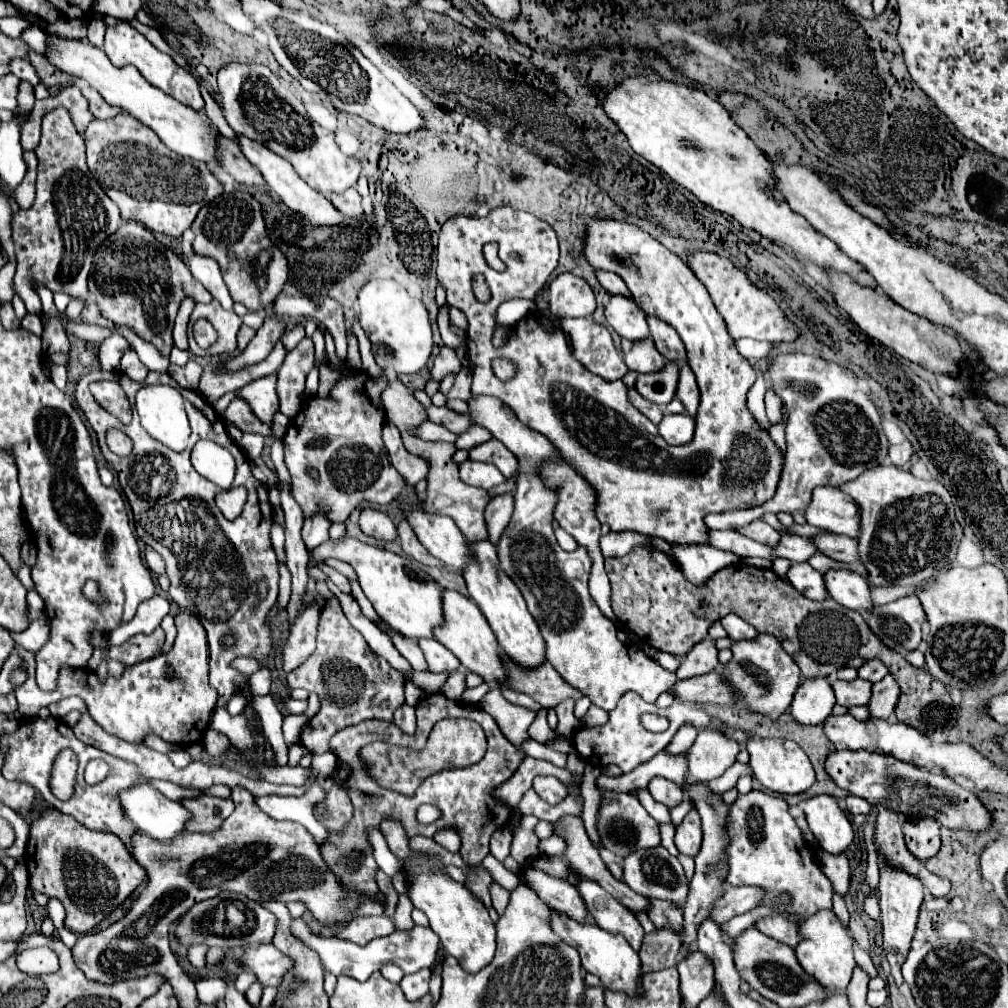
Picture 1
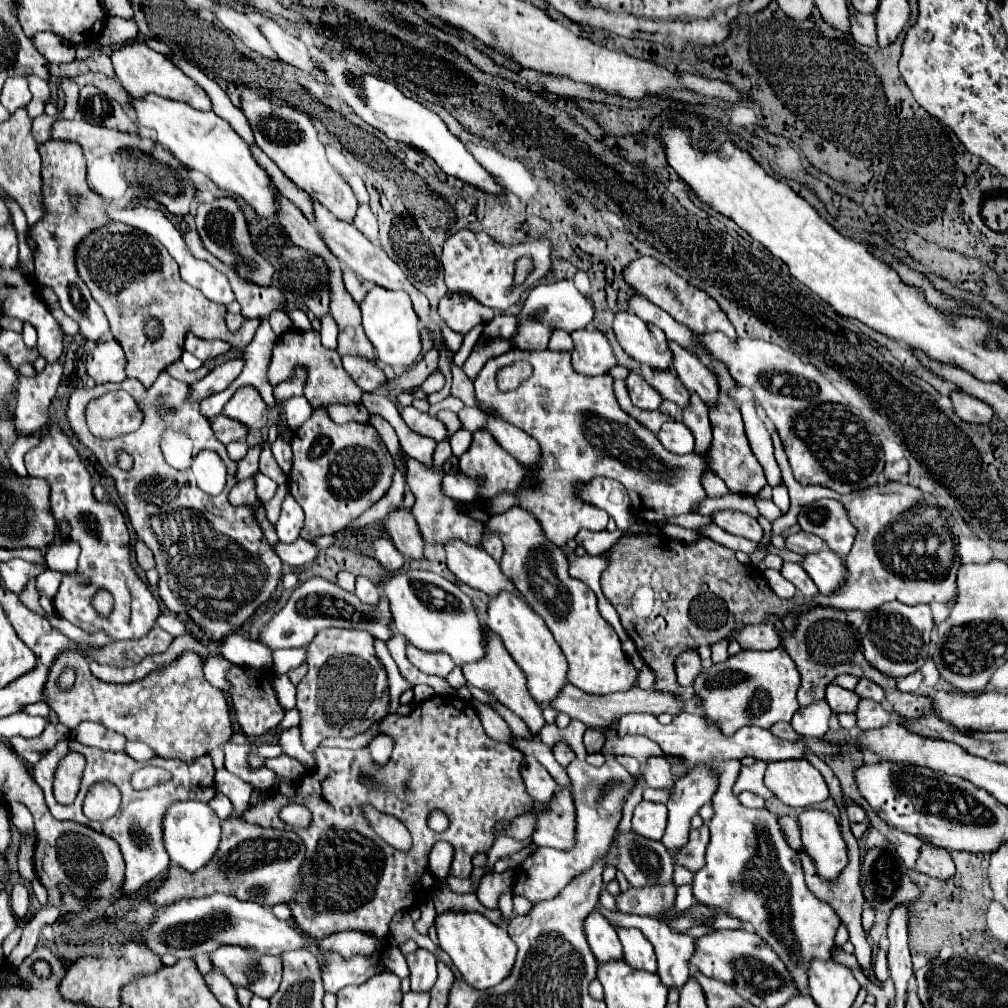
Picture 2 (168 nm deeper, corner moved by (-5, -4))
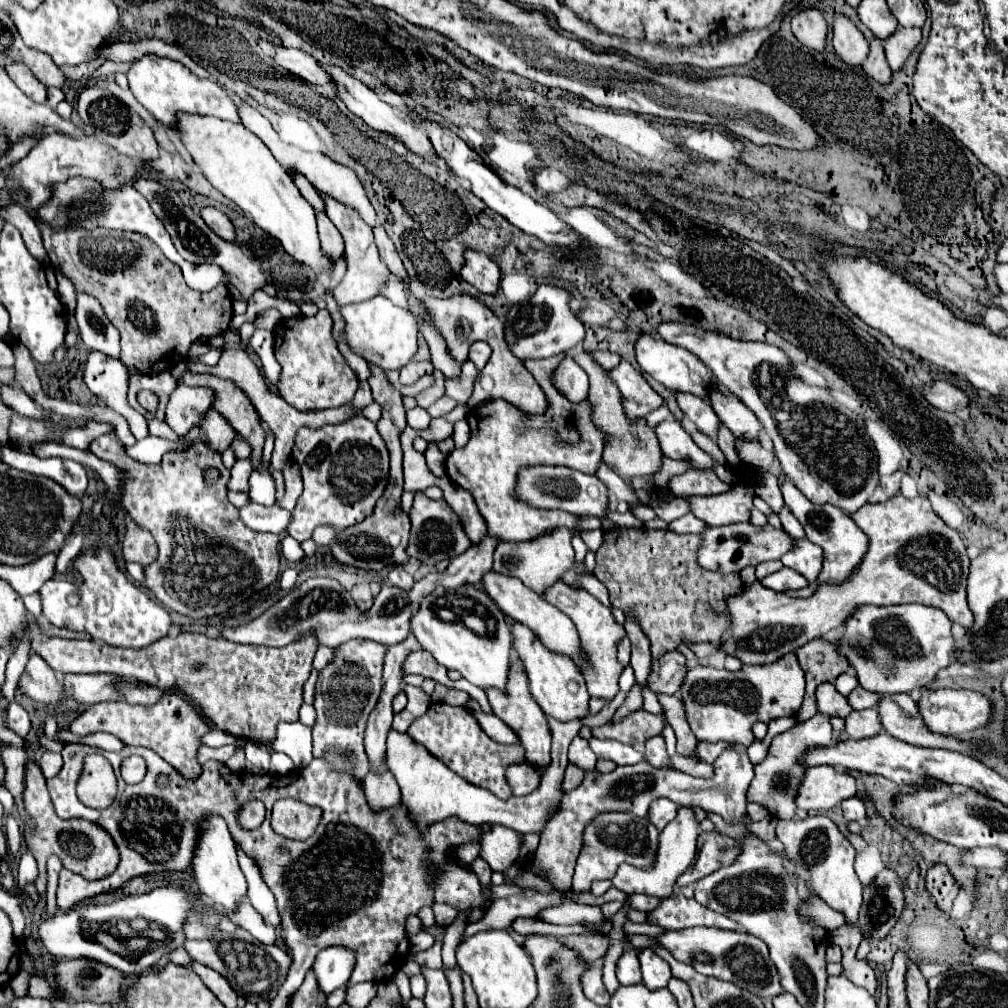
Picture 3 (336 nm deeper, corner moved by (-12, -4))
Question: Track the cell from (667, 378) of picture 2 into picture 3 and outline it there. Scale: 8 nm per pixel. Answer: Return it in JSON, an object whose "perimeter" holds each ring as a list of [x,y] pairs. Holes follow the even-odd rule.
{"perimeter":[[[684,392],[676,394],[676,402],[682,408],[682,412],[698,426],[698,430],[714,440],[720,420],[718,420],[716,412],[712,410],[710,402],[704,398],[692,396],[692,394],[684,394]]]}

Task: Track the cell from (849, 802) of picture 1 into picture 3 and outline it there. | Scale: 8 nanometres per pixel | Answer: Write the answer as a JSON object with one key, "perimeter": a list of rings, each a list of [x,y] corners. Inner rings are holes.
{"perimeter":[[[848,798],[848,800],[844,800],[842,802],[842,810],[844,810],[844,818],[850,822],[850,820],[856,820],[856,822],[860,822],[860,824],[864,824],[866,822],[866,806],[864,806],[864,802],[860,800],[860,798]]]}

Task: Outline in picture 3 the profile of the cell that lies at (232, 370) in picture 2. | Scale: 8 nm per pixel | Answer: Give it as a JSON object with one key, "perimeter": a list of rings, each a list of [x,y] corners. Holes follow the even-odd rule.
{"perimeter":[[[180,382],[166,406],[168,426],[176,434],[186,434],[192,426],[198,424],[198,418],[202,418],[208,412],[208,408],[212,408],[214,396],[216,394],[212,388],[206,388],[206,386],[194,388]]]}

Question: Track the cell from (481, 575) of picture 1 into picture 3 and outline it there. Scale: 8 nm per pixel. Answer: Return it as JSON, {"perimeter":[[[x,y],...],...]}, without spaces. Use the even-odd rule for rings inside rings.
{"perimeter":[[[512,622],[512,636],[514,636],[514,650],[520,656],[520,660],[524,662],[524,668],[528,672],[528,680],[530,680],[530,694],[534,696],[534,700],[540,704],[540,708],[544,710],[546,716],[552,716],[556,720],[574,720],[574,718],[582,718],[588,712],[588,692],[586,692],[586,684],[582,674],[578,672],[574,660],[570,660],[570,656],[562,656],[550,648],[546,648],[540,638],[524,624]]]}

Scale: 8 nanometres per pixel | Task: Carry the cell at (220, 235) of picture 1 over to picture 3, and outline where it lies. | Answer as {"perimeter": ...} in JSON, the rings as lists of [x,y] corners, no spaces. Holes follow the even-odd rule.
{"perimeter":[[[202,208],[202,218],[214,234],[218,234],[220,238],[224,238],[228,242],[236,242],[234,224],[230,222],[230,218],[224,212],[220,212],[218,208]]]}

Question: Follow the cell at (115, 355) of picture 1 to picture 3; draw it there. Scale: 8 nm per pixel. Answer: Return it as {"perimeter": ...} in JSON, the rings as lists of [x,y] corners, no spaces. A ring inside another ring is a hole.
{"perimeter":[[[90,352],[86,368],[84,368],[84,382],[92,390],[92,394],[104,398],[106,406],[120,412],[136,438],[148,436],[148,424],[142,414],[134,412],[126,402],[128,392],[128,368],[112,356],[102,352]]]}

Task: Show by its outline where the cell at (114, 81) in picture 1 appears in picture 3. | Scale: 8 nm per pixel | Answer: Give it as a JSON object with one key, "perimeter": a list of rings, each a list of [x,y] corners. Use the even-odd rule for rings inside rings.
{"perimeter":[[[178,112],[176,118],[178,120],[170,132],[184,144],[206,180],[226,198],[238,204],[256,226],[266,230],[272,238],[280,240],[282,248],[290,256],[312,266],[320,274],[328,274],[330,260],[320,248],[314,210],[300,194],[288,172],[272,156],[268,146],[242,124],[188,112]]]}

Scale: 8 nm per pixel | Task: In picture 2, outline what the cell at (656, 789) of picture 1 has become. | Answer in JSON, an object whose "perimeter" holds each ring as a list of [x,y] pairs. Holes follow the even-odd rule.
{"perimeter":[[[657,756],[649,758],[645,766],[641,768],[641,774],[645,776],[645,782],[651,788],[671,788],[673,786],[671,768],[665,758],[657,758]]]}

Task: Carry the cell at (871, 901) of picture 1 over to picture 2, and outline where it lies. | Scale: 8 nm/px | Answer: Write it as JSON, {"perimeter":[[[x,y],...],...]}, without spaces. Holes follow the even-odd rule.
{"perimeter":[[[881,941],[879,944],[878,954],[876,956],[873,973],[875,977],[884,984],[889,979],[889,970],[887,967],[887,953],[885,948],[885,941]]]}

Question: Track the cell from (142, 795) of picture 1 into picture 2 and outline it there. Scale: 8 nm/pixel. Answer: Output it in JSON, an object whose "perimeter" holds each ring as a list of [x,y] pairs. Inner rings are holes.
{"perimeter":[[[193,800],[175,802],[165,814],[163,834],[167,852],[171,856],[171,864],[177,864],[187,872],[197,872],[199,868],[203,868],[203,864],[209,864],[215,852],[219,850],[221,820],[215,814],[215,810],[211,810],[203,802],[193,802]]]}

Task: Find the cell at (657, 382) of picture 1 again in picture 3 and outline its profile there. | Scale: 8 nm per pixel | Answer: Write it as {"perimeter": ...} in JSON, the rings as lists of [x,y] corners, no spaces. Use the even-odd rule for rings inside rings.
{"perimeter":[[[622,360],[614,370],[610,370],[610,376],[622,392],[622,402],[630,418],[646,416],[664,404],[662,396],[644,380],[640,370],[636,370],[632,364]]]}

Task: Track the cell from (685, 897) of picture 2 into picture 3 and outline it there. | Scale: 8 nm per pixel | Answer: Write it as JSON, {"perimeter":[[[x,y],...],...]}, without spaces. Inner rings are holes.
{"perimeter":[[[633,894],[629,898],[630,906],[632,909],[650,912],[654,910],[663,899],[648,896],[645,894]]]}

